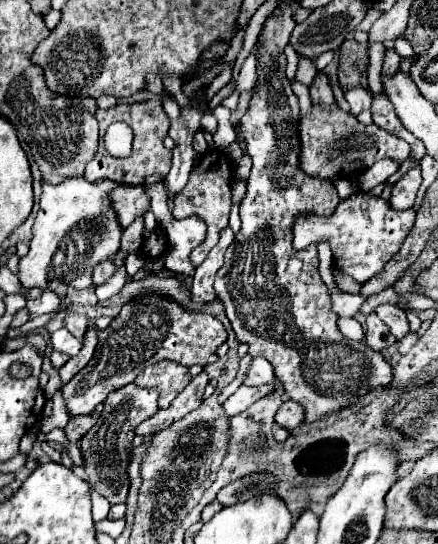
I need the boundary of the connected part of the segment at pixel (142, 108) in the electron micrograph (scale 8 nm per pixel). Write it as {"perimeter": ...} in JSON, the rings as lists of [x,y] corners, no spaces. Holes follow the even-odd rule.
{"perimeter":[[[151,98],[147,102],[139,102],[139,104],[117,104],[115,108],[109,110],[97,110],[97,120],[99,120],[99,150],[95,154],[95,158],[87,164],[85,168],[85,178],[87,180],[101,180],[101,178],[109,178],[115,180],[119,184],[153,184],[153,182],[161,182],[171,168],[171,152],[163,146],[163,140],[167,136],[169,130],[169,118],[163,112],[161,100],[159,98]],[[115,120],[123,120],[133,128],[135,140],[133,140],[133,152],[129,158],[123,160],[115,160],[107,154],[105,146],[103,146],[103,134],[107,130],[107,126]],[[117,164],[117,168],[115,168]]]}

